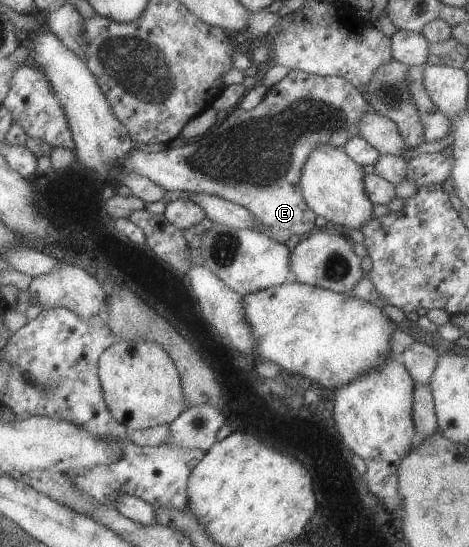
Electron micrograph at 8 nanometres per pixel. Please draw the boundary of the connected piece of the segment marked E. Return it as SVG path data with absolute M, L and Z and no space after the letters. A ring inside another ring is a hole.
M291 70L283 80L268 89L263 101L251 111L236 107L220 125L195 143L184 147L167 147L158 153L147 154L130 150L118 165L124 171L149 177L167 190L179 189L185 195L204 192L220 196L229 202L245 207L257 219L257 231L270 239L285 244L292 235L302 238L316 229L317 215L305 202L301 190L302 168L309 155L319 145L335 148L345 146L347 140L359 135L361 117L372 111L363 91L338 76L319 76L302 70Z

